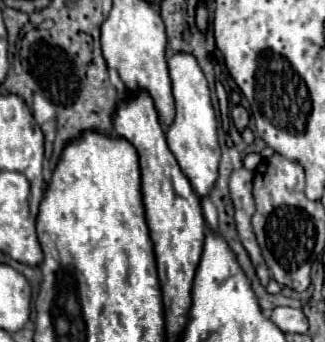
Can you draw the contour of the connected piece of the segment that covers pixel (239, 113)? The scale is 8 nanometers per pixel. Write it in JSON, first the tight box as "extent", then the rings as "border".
{"extent":[231,107,249,133],"border":[[[235,107],[231,115],[233,115],[233,123],[235,123],[235,127],[237,127],[239,133],[243,129],[247,129],[247,125],[249,125],[249,113],[243,107]]]}

